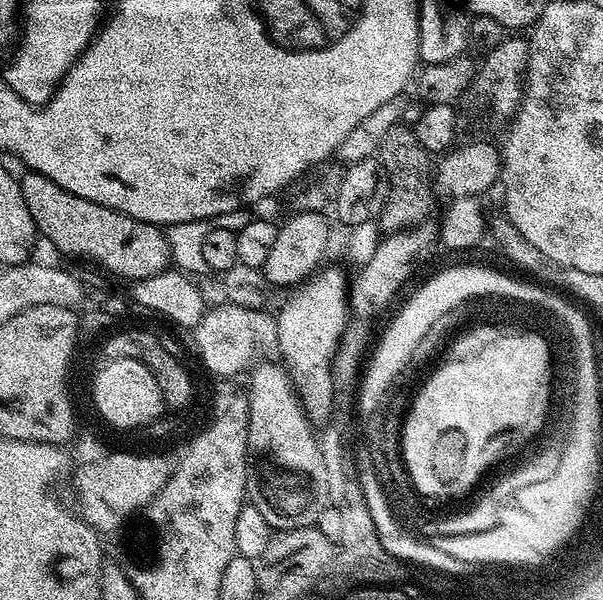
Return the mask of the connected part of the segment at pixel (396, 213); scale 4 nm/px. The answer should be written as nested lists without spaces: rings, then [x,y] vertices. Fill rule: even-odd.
[[[399,123],[387,130],[387,138],[383,138],[379,149],[379,159],[387,170],[389,179],[387,202],[383,202],[379,217],[382,233],[403,232],[414,224],[422,223],[428,217],[425,215],[433,204],[435,192],[431,187],[431,154],[423,150],[423,145],[419,138],[415,138],[412,127]]]

